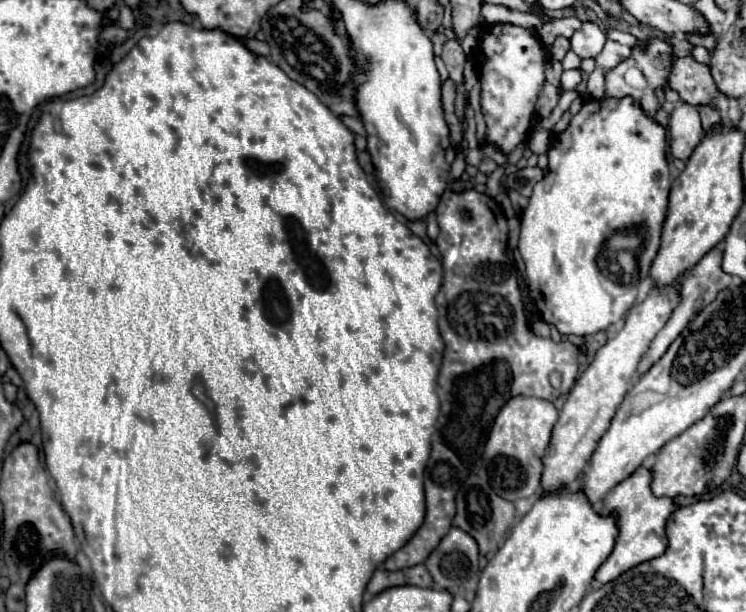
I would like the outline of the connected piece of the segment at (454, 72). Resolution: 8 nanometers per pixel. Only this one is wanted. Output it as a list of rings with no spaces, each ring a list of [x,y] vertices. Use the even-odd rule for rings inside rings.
[[[448,40],[442,48],[442,60],[450,72],[450,80],[458,88],[462,82],[462,70],[464,70],[464,62],[466,62],[466,54],[464,54],[462,46],[456,40]]]

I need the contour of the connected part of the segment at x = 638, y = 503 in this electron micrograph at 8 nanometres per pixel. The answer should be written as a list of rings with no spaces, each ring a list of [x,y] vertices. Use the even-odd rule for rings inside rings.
[[[640,468],[628,480],[620,482],[616,488],[612,488],[610,494],[606,496],[598,514],[616,516],[618,536],[616,536],[616,546],[614,546],[612,554],[594,574],[596,582],[608,584],[608,582],[616,580],[620,574],[624,574],[626,570],[630,570],[642,562],[648,562],[652,558],[658,558],[666,550],[668,540],[664,534],[664,526],[666,526],[670,512],[676,508],[676,504],[674,504],[674,500],[668,500],[668,498],[654,498],[650,492],[650,480],[652,480],[652,474],[644,468]]]

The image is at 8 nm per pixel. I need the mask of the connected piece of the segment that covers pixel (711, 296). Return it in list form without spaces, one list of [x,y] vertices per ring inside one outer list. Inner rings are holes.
[[[710,250],[694,268],[690,268],[688,270],[688,274],[680,280],[680,284],[676,286],[676,290],[678,290],[678,294],[680,294],[680,302],[678,302],[678,306],[674,308],[674,312],[672,312],[672,316],[670,316],[670,320],[666,322],[666,326],[656,334],[656,338],[650,342],[650,348],[648,348],[648,352],[640,358],[640,364],[638,364],[638,376],[642,376],[646,370],[650,370],[652,368],[652,364],[656,364],[662,356],[664,356],[664,352],[670,348],[670,344],[680,336],[680,332],[684,330],[684,328],[688,328],[688,324],[690,324],[690,320],[694,320],[710,302],[714,302],[716,300],[716,296],[718,296],[718,292],[720,290],[724,290],[728,284],[730,284],[730,276],[728,274],[724,274],[722,272],[722,268],[720,268],[720,260],[722,260],[722,252],[720,250]]]

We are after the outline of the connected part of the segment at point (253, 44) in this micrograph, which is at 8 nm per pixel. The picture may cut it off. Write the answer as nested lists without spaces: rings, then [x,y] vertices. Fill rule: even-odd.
[[[239,39],[242,44],[244,44],[252,53],[259,56],[267,56],[269,54],[268,45],[265,42],[259,41],[257,39]]]

